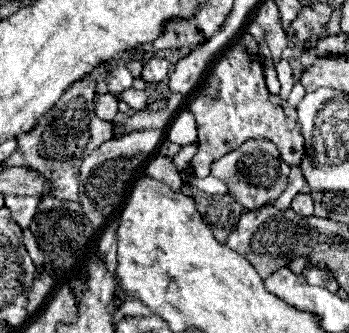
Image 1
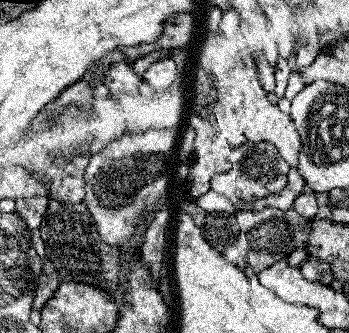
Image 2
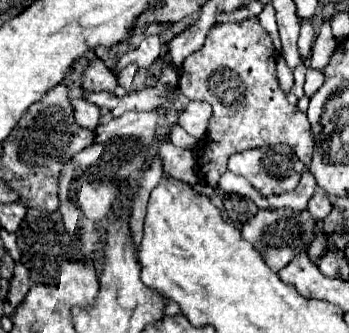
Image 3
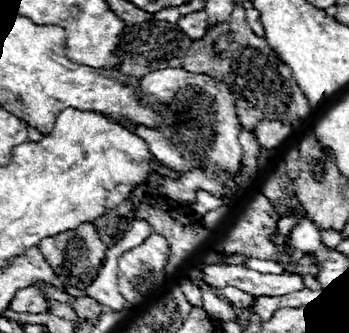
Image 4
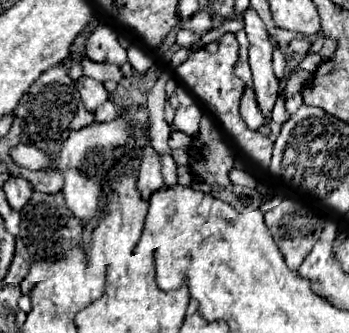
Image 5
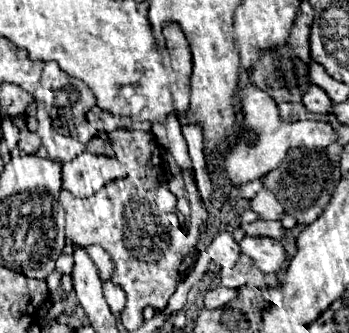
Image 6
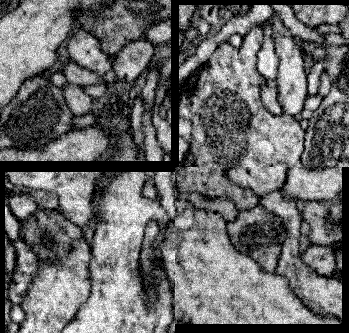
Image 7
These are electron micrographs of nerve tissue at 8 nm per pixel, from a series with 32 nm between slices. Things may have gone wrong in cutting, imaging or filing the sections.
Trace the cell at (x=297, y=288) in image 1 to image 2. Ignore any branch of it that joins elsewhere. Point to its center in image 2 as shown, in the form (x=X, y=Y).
(x=337, y=312)

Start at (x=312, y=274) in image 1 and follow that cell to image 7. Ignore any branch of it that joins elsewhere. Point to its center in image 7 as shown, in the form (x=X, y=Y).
(x=322, y=259)

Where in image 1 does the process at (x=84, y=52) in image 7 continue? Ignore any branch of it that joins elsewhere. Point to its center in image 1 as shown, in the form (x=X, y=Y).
(x=119, y=80)

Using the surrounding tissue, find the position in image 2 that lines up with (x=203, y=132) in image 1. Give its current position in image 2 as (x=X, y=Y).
(x=205, y=149)

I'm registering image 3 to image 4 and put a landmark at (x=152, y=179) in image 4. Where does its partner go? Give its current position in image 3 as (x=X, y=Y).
(x=182, y=180)

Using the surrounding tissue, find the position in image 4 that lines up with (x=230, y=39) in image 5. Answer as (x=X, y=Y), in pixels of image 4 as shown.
(x=275, y=257)

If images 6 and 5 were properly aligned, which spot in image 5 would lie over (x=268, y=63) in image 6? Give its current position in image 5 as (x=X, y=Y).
(x=56, y=240)

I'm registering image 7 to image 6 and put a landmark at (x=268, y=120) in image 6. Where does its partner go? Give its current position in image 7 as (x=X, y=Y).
(x=73, y=193)

